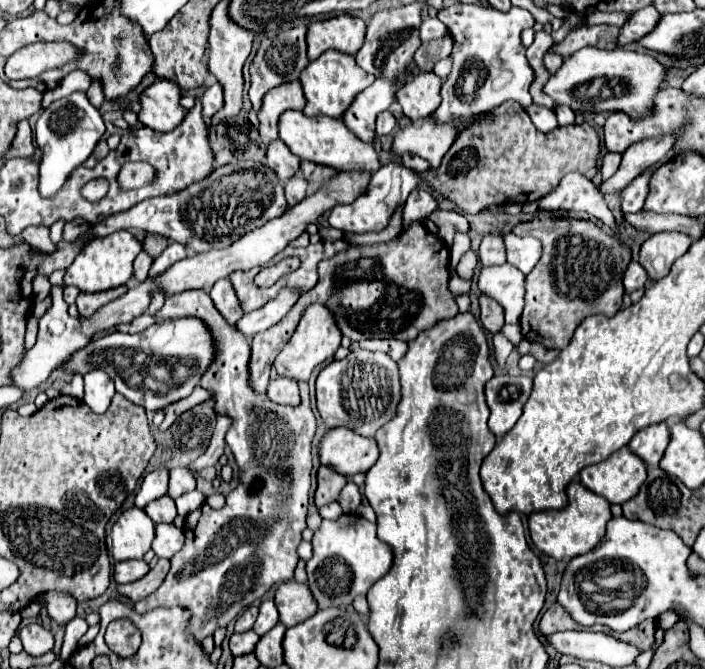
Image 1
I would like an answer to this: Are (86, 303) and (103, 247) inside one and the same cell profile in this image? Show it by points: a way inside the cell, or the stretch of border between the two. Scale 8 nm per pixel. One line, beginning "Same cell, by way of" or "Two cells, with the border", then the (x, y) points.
Two cells, with the border (80, 291), (86, 293), (93, 293), (110, 291), (113, 288), (128, 286)

